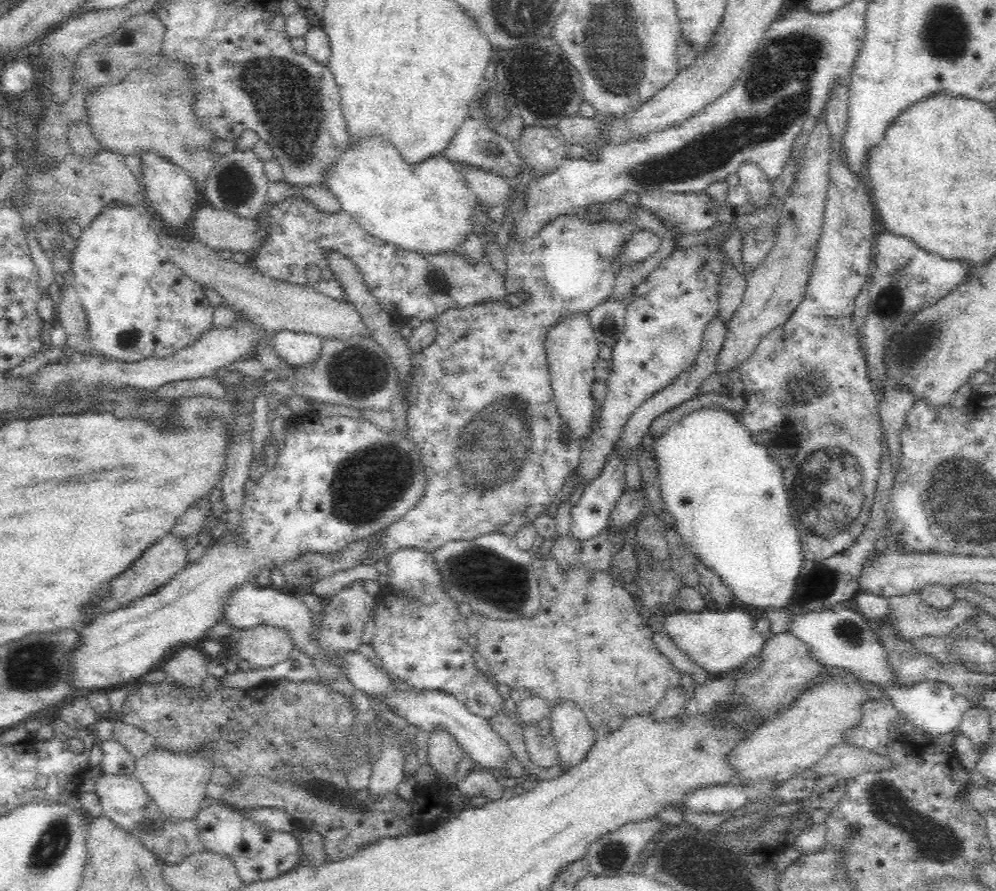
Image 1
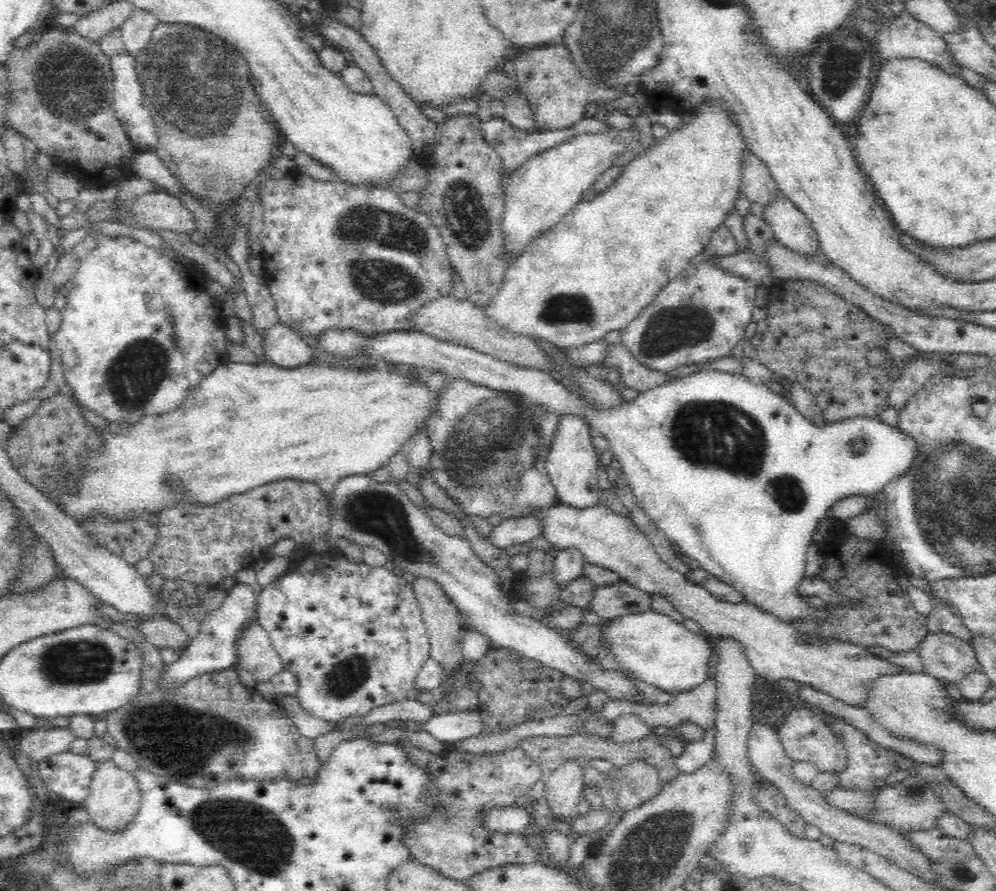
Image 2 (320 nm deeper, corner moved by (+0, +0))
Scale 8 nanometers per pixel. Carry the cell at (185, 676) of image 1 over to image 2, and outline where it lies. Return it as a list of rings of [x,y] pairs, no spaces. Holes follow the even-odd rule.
[[[155,619],[143,623],[138,629],[146,637],[146,640],[149,640],[159,649],[164,647],[170,648],[174,652],[180,652],[179,658],[186,654],[186,648],[190,642],[190,633],[184,630],[180,623],[174,624],[168,619]]]

